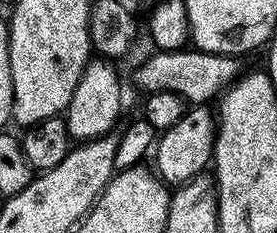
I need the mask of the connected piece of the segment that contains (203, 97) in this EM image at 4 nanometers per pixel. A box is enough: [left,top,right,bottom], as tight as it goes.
[132,47,241,104]

